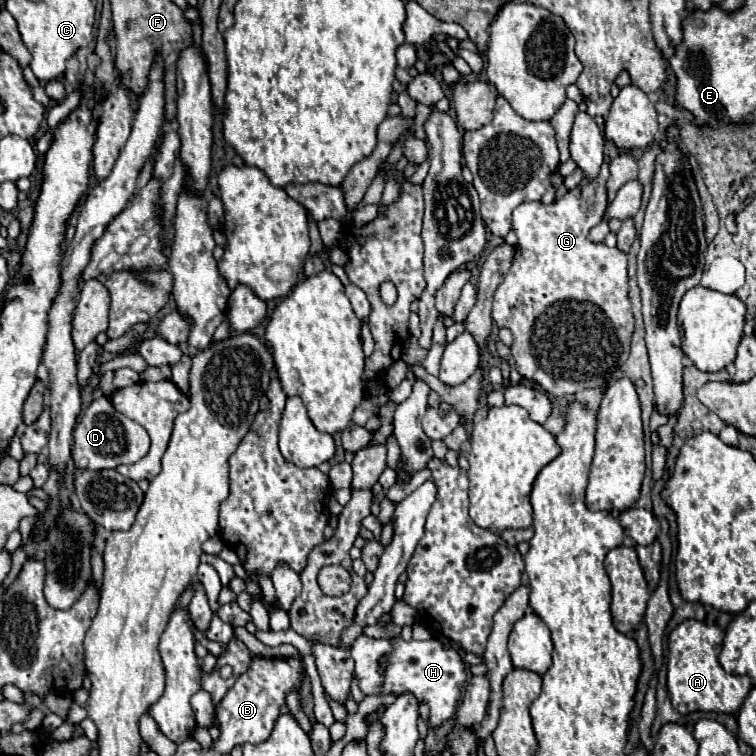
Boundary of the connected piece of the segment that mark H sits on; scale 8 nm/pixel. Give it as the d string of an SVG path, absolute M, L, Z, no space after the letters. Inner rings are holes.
M365 634L351 644L351 656L355 660L355 674L359 678L359 686L363 694L403 694L413 692L419 702L427 702L431 708L429 726L439 726L443 720L455 714L461 686L465 684L465 662L459 652L451 648L443 648L437 638L417 642L409 640L403 642L401 638L395 640L373 640ZM389 654L389 664L383 674L379 674L379 656Z

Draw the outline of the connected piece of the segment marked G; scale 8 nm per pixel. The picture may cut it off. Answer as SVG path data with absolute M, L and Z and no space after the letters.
M603 164L595 182L583 180L575 190L569 190L563 198L549 206L543 206L541 202L525 202L513 212L513 232L519 242L515 246L513 266L495 290L493 320L497 326L507 326L513 332L511 354L515 358L517 372L523 378L537 382L553 396L573 396L587 388L599 388L617 368L625 364L629 356L635 318L627 296L628 256L617 247L593 244L587 240L589 230L601 222L607 208L607 176L609 170L607 164Z

